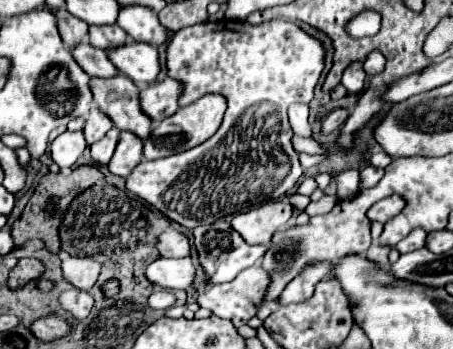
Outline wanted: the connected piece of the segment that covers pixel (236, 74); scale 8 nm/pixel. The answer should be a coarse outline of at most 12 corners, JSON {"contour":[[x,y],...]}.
{"contour":[[295,23],[175,31],[179,107],[221,93],[203,145],[141,161],[127,189],[187,229],[303,175],[291,103],[325,49]]}

